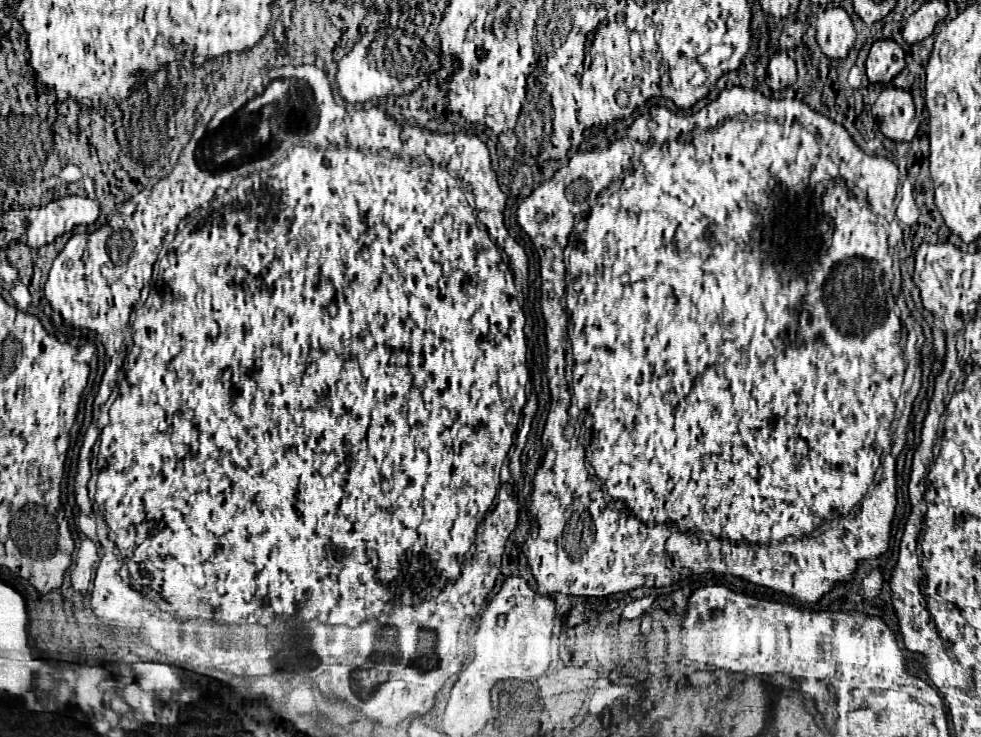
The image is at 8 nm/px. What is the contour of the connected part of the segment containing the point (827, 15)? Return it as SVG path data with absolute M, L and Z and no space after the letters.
M827 8L817 16L817 44L825 56L841 60L855 44L855 28L849 14L841 8Z

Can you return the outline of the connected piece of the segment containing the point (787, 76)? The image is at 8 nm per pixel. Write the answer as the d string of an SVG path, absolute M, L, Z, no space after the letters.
M777 52L771 60L769 60L769 68L767 68L767 86L771 90L783 90L787 86L791 86L797 78L797 68L795 68L795 60L787 56L787 52Z

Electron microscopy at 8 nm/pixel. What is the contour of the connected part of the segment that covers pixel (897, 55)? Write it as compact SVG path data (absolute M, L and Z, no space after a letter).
M877 40L867 56L867 78L875 82L891 82L905 68L905 52L895 40Z

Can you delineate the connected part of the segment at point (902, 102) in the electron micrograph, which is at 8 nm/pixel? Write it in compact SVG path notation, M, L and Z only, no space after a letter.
M885 88L879 98L875 100L873 108L871 108L881 132L893 140L893 142L911 142L917 128L919 128L919 122L915 120L915 106L913 106L913 98L909 92L901 90L901 88Z

